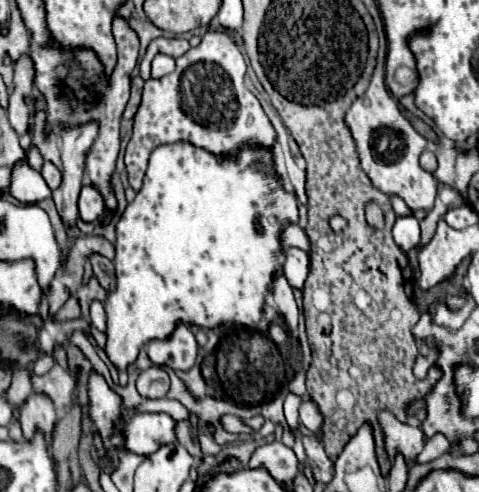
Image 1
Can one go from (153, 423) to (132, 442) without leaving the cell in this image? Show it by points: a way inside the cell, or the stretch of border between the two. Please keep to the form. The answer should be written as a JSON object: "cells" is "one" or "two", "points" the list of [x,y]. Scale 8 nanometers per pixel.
{"cells":"one","points":[[141,430]]}

